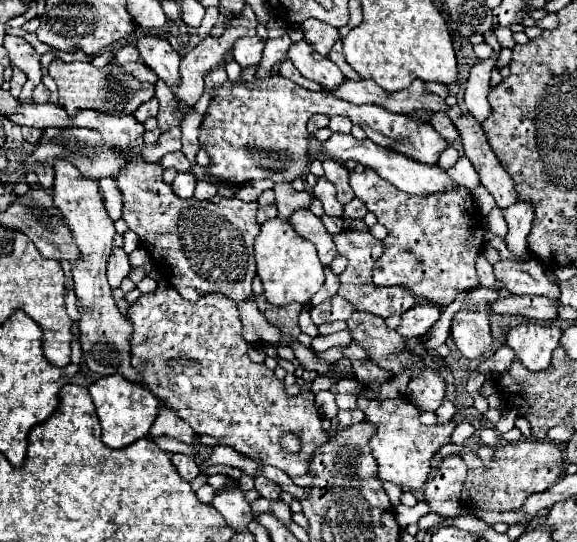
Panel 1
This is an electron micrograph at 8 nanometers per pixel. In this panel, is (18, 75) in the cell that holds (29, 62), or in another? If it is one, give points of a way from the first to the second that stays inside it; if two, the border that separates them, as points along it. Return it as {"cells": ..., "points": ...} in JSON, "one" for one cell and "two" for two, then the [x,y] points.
{"cells":"two","points":[[13,66],[22,69],[25,72],[25,75],[27,76],[27,82],[25,83],[25,85],[23,85],[18,100]]}

